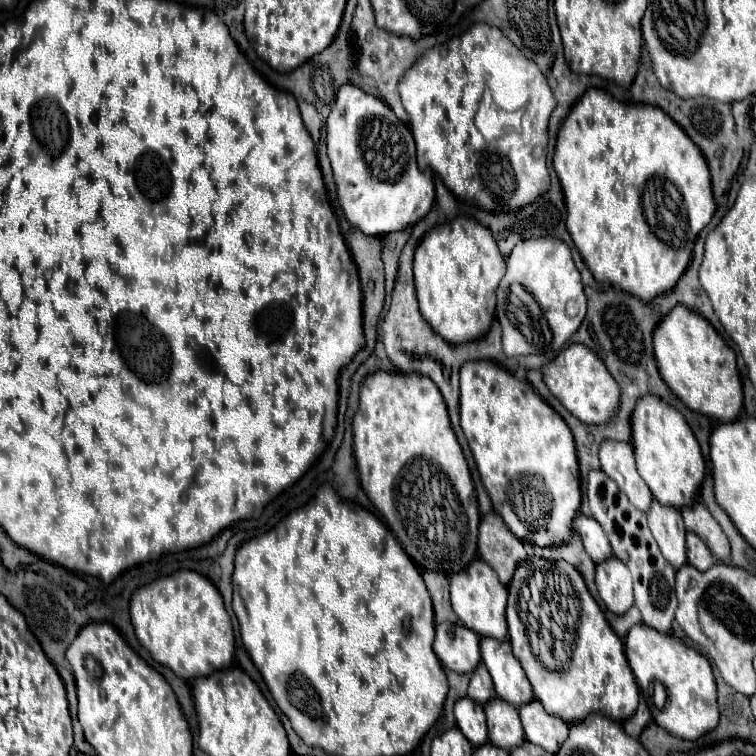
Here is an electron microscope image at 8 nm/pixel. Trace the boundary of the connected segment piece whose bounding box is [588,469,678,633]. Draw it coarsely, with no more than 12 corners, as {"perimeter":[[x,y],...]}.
{"perimeter":[[602,473],[588,503],[612,553],[632,573],[642,621],[668,633],[676,569],[646,515]]}

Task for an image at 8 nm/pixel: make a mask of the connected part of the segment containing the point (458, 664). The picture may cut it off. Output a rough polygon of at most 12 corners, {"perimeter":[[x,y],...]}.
{"perimeter":[[456,623],[436,625],[434,653],[446,669],[470,673],[480,637]]}

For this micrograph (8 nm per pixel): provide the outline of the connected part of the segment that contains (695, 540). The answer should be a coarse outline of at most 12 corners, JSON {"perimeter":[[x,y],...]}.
{"perimeter":[[686,533],[688,563],[698,571],[714,557],[696,533]]}

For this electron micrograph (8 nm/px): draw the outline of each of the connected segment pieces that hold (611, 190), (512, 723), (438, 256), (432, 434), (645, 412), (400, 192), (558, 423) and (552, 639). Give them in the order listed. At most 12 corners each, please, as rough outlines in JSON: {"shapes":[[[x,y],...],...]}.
{"shapes":[[[588,89],[554,169],[596,281],[650,301],[714,199],[652,105]],[[496,697],[484,705],[492,745],[524,743],[516,707]],[[474,217],[428,231],[414,253],[424,321],[480,339],[506,261]],[[376,371],[360,485],[424,569],[478,555],[478,501],[436,383]],[[656,395],[632,411],[636,469],[680,509],[704,479],[700,445]],[[340,87],[326,131],[340,207],[364,235],[434,203],[408,125]],[[488,361],[460,369],[460,423],[522,541],[570,539],[568,425]],[[580,571],[508,583],[514,655],[550,715],[638,707],[624,645]]]}

